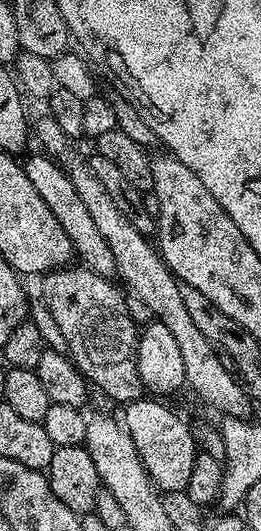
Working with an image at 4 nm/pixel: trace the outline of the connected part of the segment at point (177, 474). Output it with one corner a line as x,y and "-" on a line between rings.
155,397
134,399
122,408
121,422
127,428
129,437
133,437
133,445
141,457
143,468
147,470
147,475
151,478
151,482
155,484
156,488
163,493
168,493
167,491
183,493
186,492
189,485
189,476
193,473
193,461
197,454
195,435
191,432
190,425
173,408
166,407
163,403
166,402

